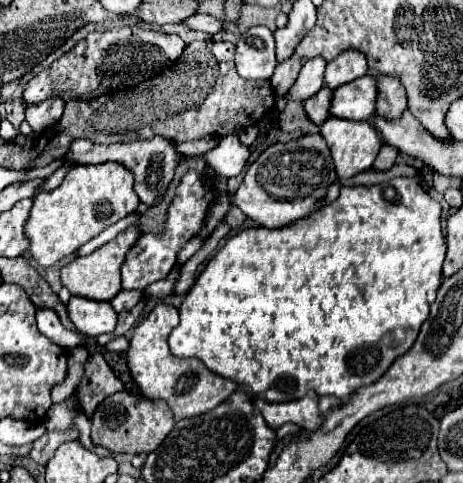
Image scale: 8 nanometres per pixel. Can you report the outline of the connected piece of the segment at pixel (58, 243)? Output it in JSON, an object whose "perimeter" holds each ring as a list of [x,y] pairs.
{"perimeter":[[[118,162],[74,166],[58,188],[34,196],[34,206],[30,210],[30,218],[26,220],[30,256],[40,266],[54,266],[110,224],[136,212],[140,200],[134,194],[132,184],[134,176]]]}

